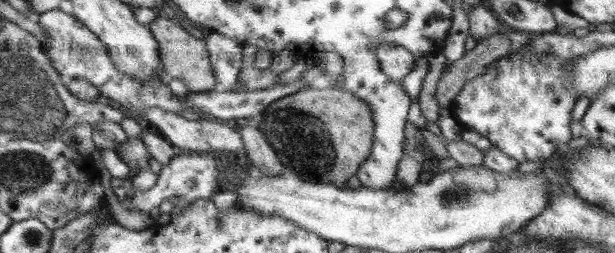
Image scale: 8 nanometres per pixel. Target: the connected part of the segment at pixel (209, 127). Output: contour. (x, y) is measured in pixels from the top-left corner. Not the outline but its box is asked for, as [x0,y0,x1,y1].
[144,108,243,155]

